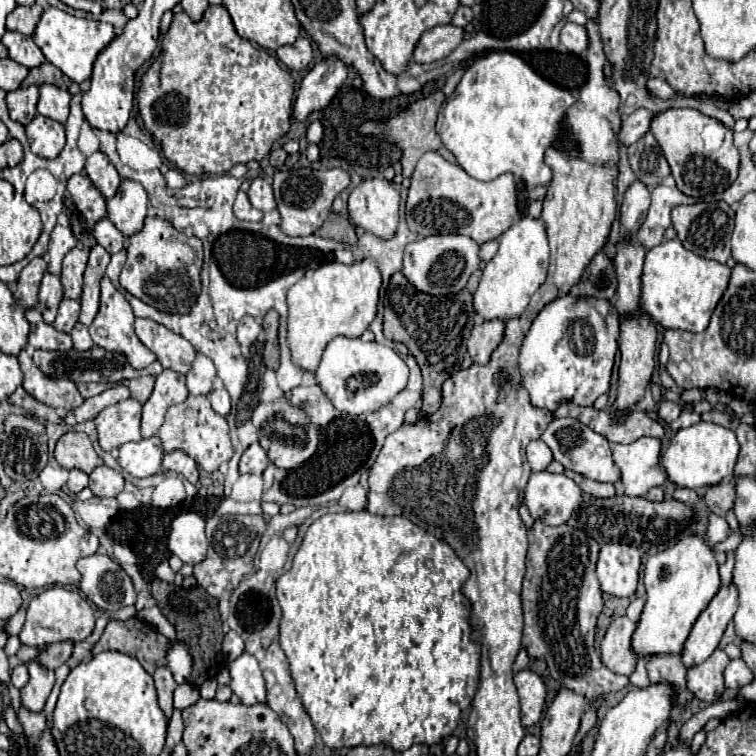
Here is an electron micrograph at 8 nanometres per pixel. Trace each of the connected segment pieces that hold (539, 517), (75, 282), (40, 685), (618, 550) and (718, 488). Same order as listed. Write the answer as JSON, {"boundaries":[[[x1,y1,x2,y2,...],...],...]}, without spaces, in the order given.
{"boundaries":[[[532,473,524,491,524,503,532,519,546,525,562,525,582,503,580,487,564,473]],[[74,247,62,263,62,287,64,287,64,297,68,299,80,299,82,295,82,275,86,267,86,251]],[[30,661,28,671,30,671,30,681,20,691,22,705,28,707,30,711,40,713,46,705,46,699,48,699,52,687,54,687,54,671,46,669,38,661]],[[602,545,596,565,596,575,602,591,614,597,634,595,638,585,640,555,640,549,632,545]],[[722,481,718,485,706,487,704,493,704,501,708,509,720,517,724,517,734,507,734,499,736,499,736,489,732,481]]]}

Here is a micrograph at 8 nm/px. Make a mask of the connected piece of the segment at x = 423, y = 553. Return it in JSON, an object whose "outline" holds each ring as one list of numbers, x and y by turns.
{"outline":[[368,511,358,513,330,513,318,517,306,531,306,537,294,555,292,569,282,573,276,581,276,595,282,607,280,619,280,647,288,657,290,675,302,701,304,711,308,713,314,729,320,733,326,747,342,749,342,747,358,747,358,745,384,745,394,751,406,751,414,743,436,745,444,737,452,735,458,725,462,711,472,705,472,699,478,691,480,679,480,645,470,639,470,601,462,593,464,581,470,577,468,567,458,559,452,547,438,541,426,529,414,525,406,517,380,517]]}

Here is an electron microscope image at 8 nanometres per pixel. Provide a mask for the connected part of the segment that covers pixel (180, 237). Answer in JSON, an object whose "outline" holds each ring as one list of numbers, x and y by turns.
{"outline":[[146,217,142,231,128,237,126,265,120,273,120,285,138,299,168,313,186,313,198,297,202,269,202,241,188,237,162,217]]}

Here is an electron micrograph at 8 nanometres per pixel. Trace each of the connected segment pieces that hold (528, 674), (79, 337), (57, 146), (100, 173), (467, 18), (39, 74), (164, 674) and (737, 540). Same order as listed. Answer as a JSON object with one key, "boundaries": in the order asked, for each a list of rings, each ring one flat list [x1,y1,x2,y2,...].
{"boundaries":[[[530,669,518,671,514,675,514,683,518,687,518,697,520,697,522,725,532,727,542,717,542,709,544,709,544,703,546,703,546,685]],[[82,323,74,325,74,329,70,331,70,337,74,341,74,349,78,349,78,351,86,351,86,349,90,349,94,345,92,337,88,333,88,327,82,325]],[[36,115,32,123,26,125,26,135,30,141,30,149,46,159,54,159,66,143,64,125,42,115]],[[96,151,92,153,88,159,86,159,86,165,84,165,84,171,86,175,92,179,92,183,96,185,96,189,106,197,114,197,114,193,118,191,118,185,120,185,120,177,118,177,118,171,114,169,114,165,110,163,110,159,102,153,102,151]],[[458,7,458,11,456,11,454,17,452,17,452,25,456,25,456,27,466,27,472,19,474,19,474,15,472,15,472,9,470,9,470,7]],[[42,63,34,69,30,69,28,77,22,81,22,87,30,87,30,85,44,85,44,83,52,83,52,85,58,85,58,87,68,87,68,81,64,79,62,71,56,69,52,63]],[[158,667,154,671,154,683,158,689,158,703,162,707,162,711,166,713,166,717,172,715,172,693,176,689,176,681,172,677,172,673,168,671,168,667]],[[734,531,734,533,730,533,730,537,726,539,726,541,722,541,722,543,716,543,712,549,714,551,734,551,740,543,742,543,742,539,744,539,744,535,740,533,740,531]]]}

